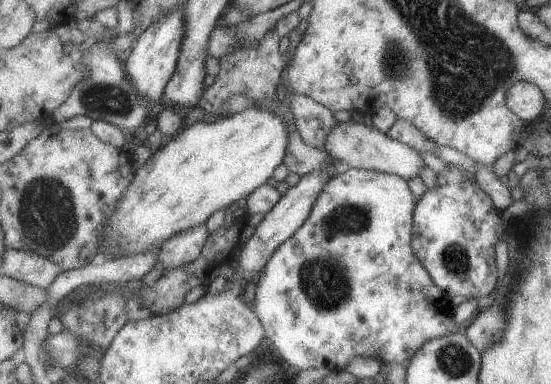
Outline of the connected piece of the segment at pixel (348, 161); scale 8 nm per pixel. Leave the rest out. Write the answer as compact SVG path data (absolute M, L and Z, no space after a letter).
M357 119L347 122L338 122L336 128L328 134L324 149L337 161L345 163L348 167L366 169L386 174L396 174L405 181L420 174L420 168L424 168L422 156L413 148L402 144L401 141L392 140L386 133L365 126Z

